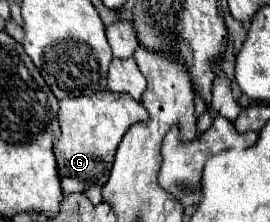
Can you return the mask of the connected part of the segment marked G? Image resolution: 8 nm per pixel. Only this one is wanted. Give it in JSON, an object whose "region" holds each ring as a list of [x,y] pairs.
{"region":[[[106,89],[88,97],[70,97],[60,101],[58,123],[62,133],[54,143],[54,155],[58,163],[62,193],[84,193],[92,185],[102,187],[108,181],[114,153],[122,135],[136,121],[146,121],[146,109],[124,93]]]}

